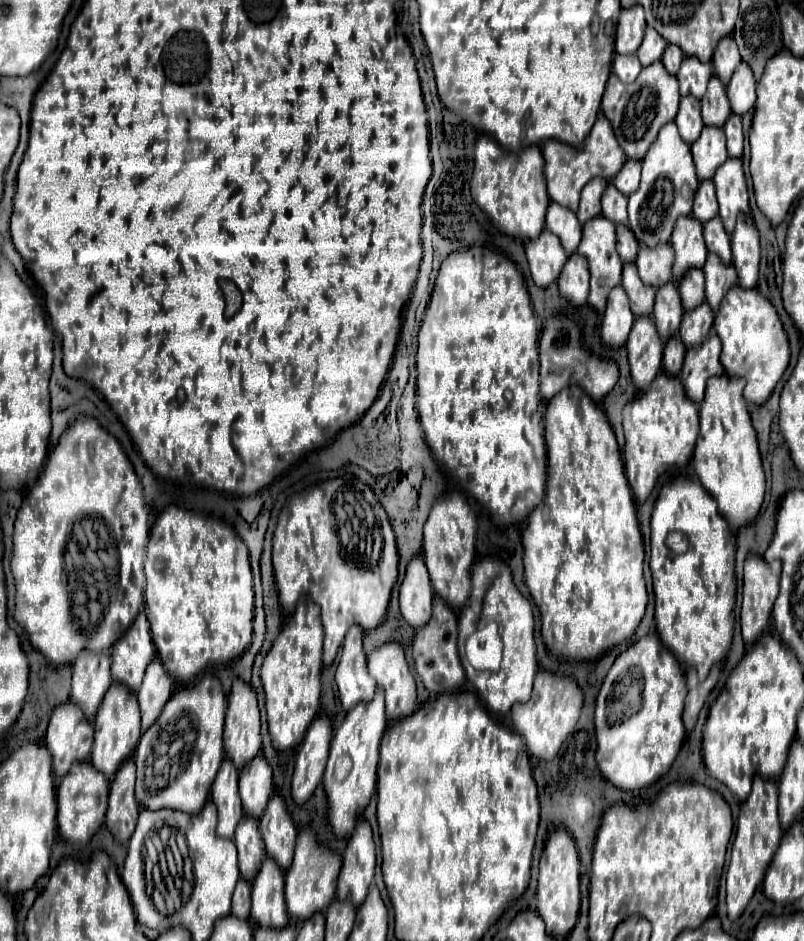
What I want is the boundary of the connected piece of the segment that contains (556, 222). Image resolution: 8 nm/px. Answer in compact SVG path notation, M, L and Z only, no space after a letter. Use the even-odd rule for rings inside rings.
M550 202L546 212L546 228L560 238L566 254L576 252L582 236L582 226L576 218L576 212L566 206L560 206L558 202Z

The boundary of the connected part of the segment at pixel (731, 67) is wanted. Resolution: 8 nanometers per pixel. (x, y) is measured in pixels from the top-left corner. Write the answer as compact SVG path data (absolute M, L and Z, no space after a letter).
M724 36L718 42L716 50L714 50L714 58L712 58L712 62L714 62L714 74L724 84L728 84L728 80L730 80L730 76L736 70L736 66L738 66L740 60L742 58L740 58L740 52L738 52L738 46L736 46L734 38L732 36Z

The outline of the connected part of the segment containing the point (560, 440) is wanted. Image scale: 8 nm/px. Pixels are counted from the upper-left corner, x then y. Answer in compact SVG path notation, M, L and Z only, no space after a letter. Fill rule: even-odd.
M568 386L546 406L544 440L548 458L548 480L542 504L526 518L522 532L524 578L532 600L540 608L542 638L556 656L572 660L594 660L610 646L630 638L638 628L648 596L644 586L644 544L636 516L636 502L626 480L624 462L606 412L580 388ZM576 402L582 404L582 420L576 416Z

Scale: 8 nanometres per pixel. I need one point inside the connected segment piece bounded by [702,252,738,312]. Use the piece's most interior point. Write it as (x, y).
(719, 277)

